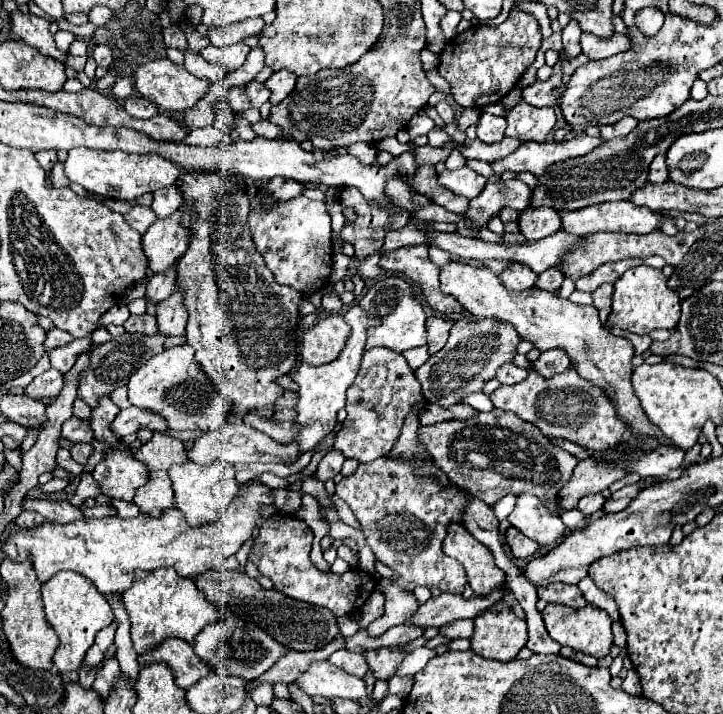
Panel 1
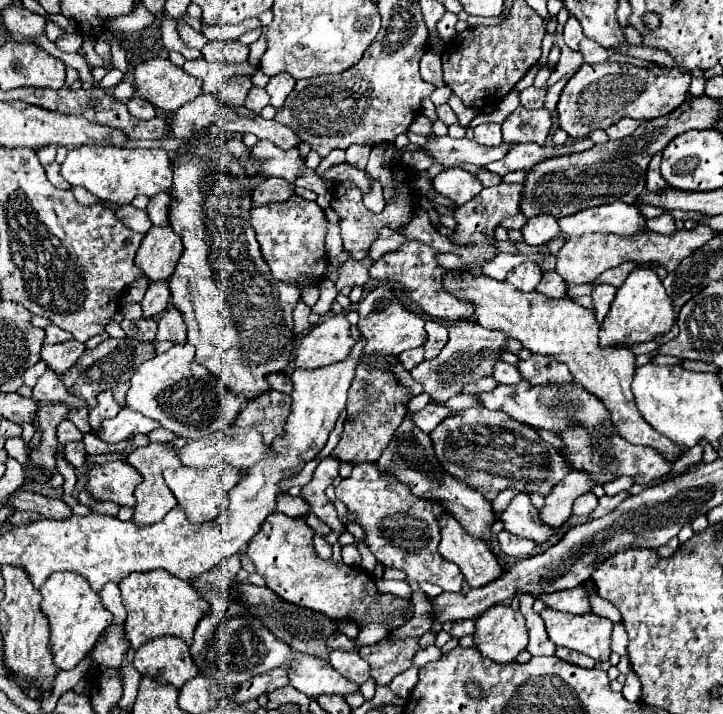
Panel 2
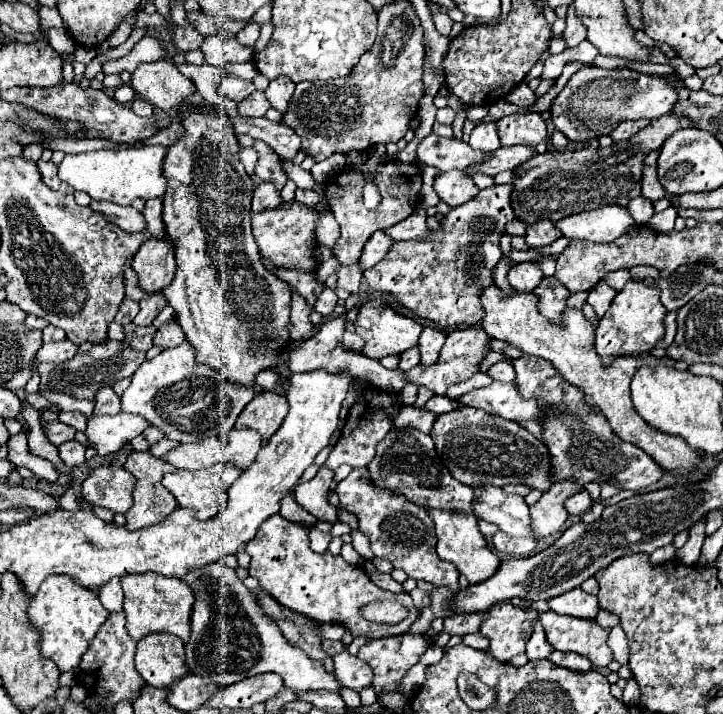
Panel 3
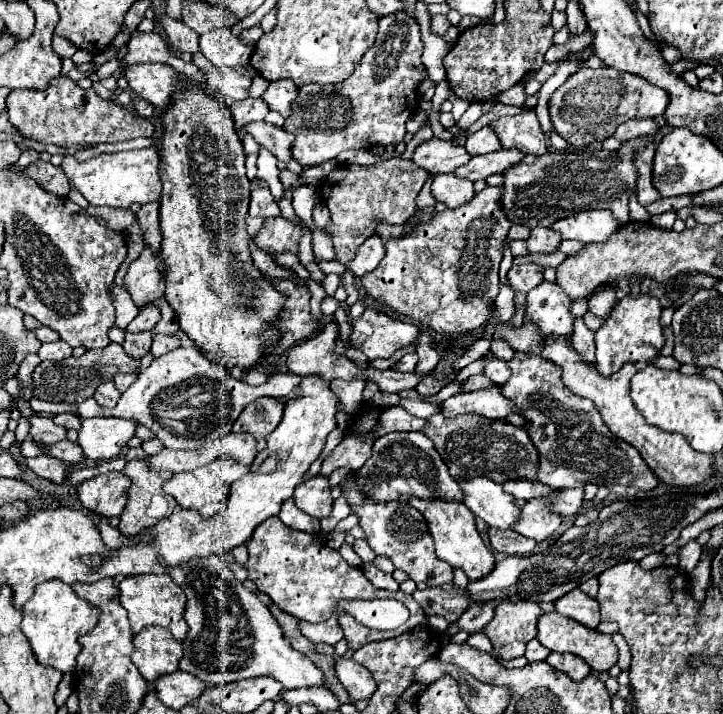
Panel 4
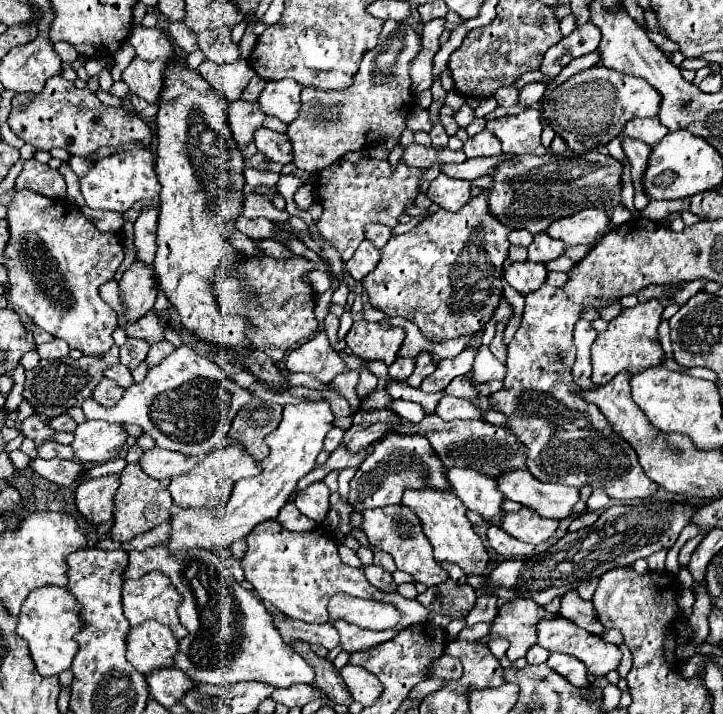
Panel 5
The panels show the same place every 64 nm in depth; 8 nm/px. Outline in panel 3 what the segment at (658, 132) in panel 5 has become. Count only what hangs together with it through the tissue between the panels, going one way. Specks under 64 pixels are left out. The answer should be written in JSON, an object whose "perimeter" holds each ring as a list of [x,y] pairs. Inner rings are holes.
{"perimeter":[[[626,120],[626,122],[620,122],[620,124],[610,132],[610,138],[612,138],[614,142],[626,140],[626,138],[634,136],[640,128],[644,128],[644,124],[648,124],[648,120],[634,120],[634,122]]]}

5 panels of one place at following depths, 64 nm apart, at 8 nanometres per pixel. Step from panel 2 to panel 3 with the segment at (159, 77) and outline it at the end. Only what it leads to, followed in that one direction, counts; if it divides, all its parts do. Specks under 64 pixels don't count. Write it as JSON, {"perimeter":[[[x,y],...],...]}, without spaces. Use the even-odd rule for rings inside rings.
{"perimeter":[[[144,62],[132,72],[130,86],[160,110],[178,108],[196,94],[196,84],[186,78],[172,62]]]}

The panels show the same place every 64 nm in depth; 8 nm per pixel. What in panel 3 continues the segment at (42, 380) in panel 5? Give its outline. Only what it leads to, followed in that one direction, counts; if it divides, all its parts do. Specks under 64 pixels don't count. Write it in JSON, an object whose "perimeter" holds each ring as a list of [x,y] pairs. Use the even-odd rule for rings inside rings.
{"perimeter":[[[106,340],[104,344],[94,344],[88,352],[84,354],[76,354],[70,364],[38,364],[38,372],[40,372],[40,386],[50,388],[50,390],[58,390],[58,392],[66,392],[74,398],[80,400],[94,400],[96,392],[104,386],[112,386],[116,380],[122,378],[130,378],[134,374],[134,370],[146,360],[146,352],[134,350],[130,344],[126,342],[118,342],[118,340]]]}

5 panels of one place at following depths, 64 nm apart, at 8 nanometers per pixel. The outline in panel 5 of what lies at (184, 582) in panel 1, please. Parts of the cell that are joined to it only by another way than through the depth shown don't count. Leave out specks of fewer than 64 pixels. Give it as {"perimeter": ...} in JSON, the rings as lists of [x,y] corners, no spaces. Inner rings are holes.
{"perimeter":[[[158,570],[148,572],[148,574],[140,576],[138,580],[124,580],[124,586],[122,586],[122,604],[124,604],[124,614],[126,614],[126,618],[128,618],[128,622],[130,622],[132,628],[140,626],[146,620],[156,620],[156,622],[168,626],[178,640],[182,640],[186,636],[186,632],[188,632],[180,624],[180,618],[178,618],[178,606],[182,604],[182,596],[174,588],[174,584],[170,582],[170,578],[164,576]]]}

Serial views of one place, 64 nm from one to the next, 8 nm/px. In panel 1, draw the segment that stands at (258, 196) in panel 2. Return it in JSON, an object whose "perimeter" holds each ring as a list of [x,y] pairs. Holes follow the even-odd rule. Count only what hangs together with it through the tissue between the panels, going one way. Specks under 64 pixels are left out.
{"perimeter":[[[276,178],[276,180],[270,180],[266,186],[264,186],[266,192],[272,192],[272,196],[276,196],[276,200],[288,200],[288,198],[294,198],[294,196],[300,196],[304,192],[304,186],[296,180],[284,180],[284,178]]]}

